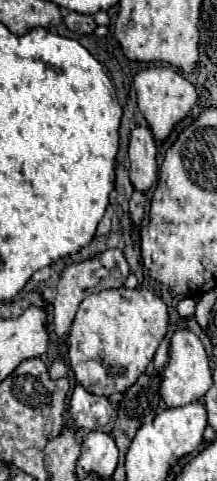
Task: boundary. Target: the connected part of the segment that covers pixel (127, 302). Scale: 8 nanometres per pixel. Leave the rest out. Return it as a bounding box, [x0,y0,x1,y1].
[68,288,168,396]

